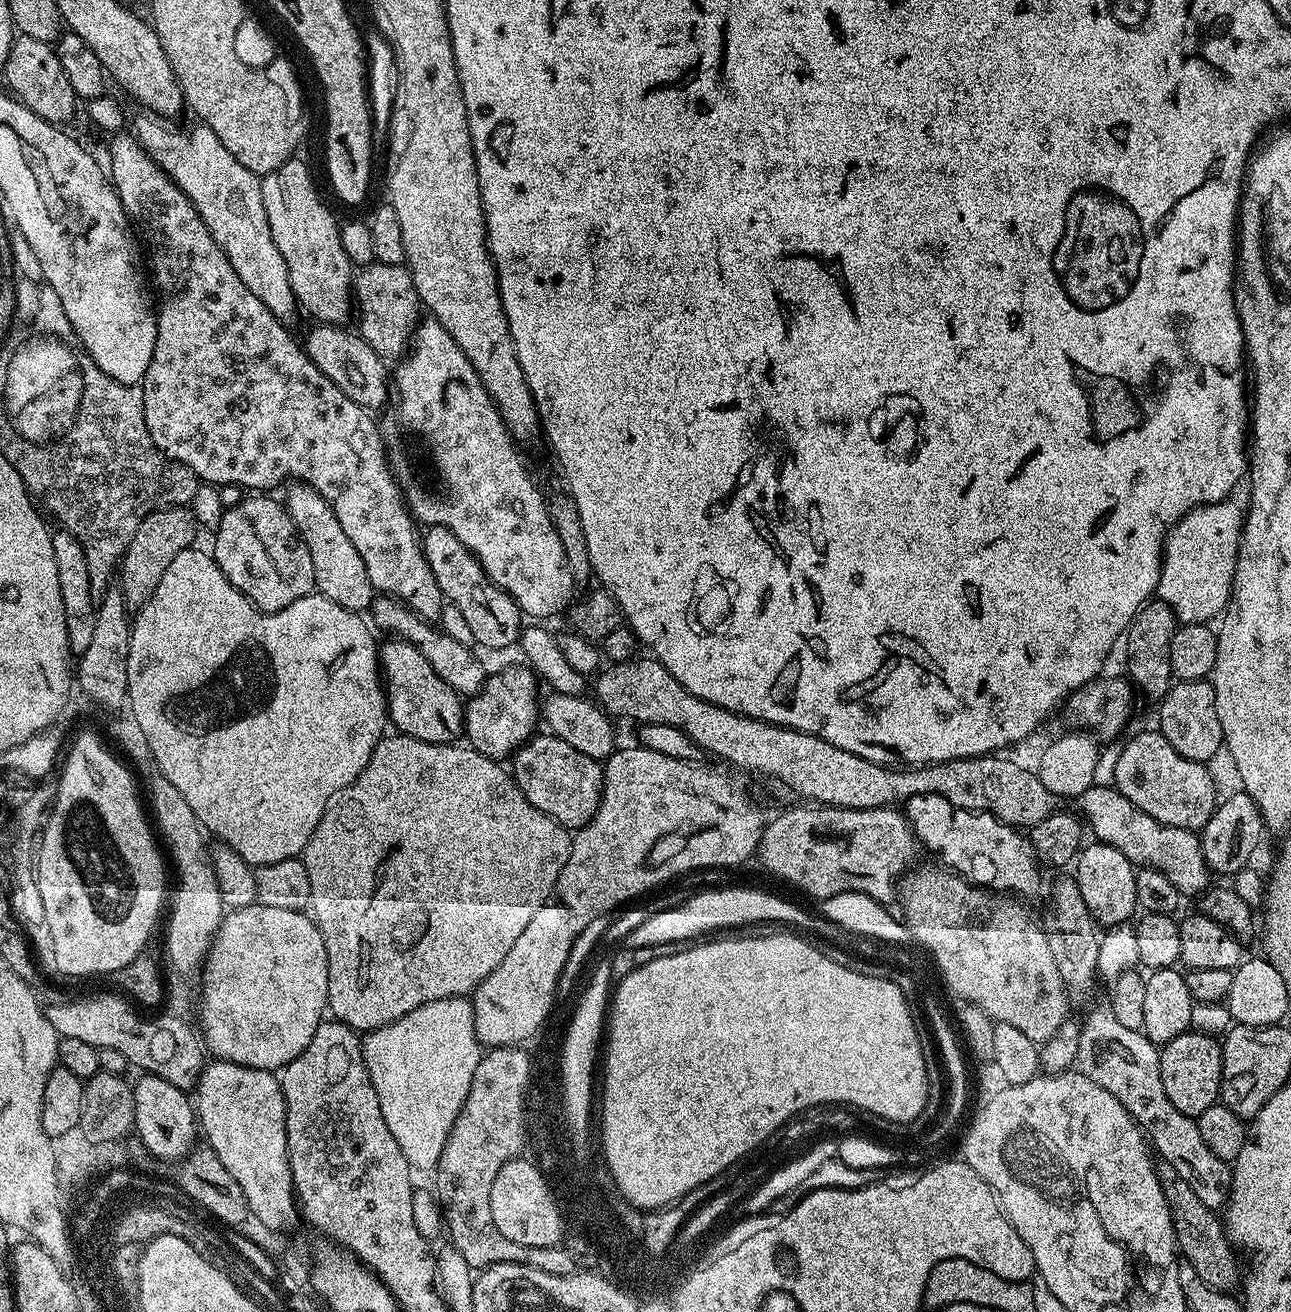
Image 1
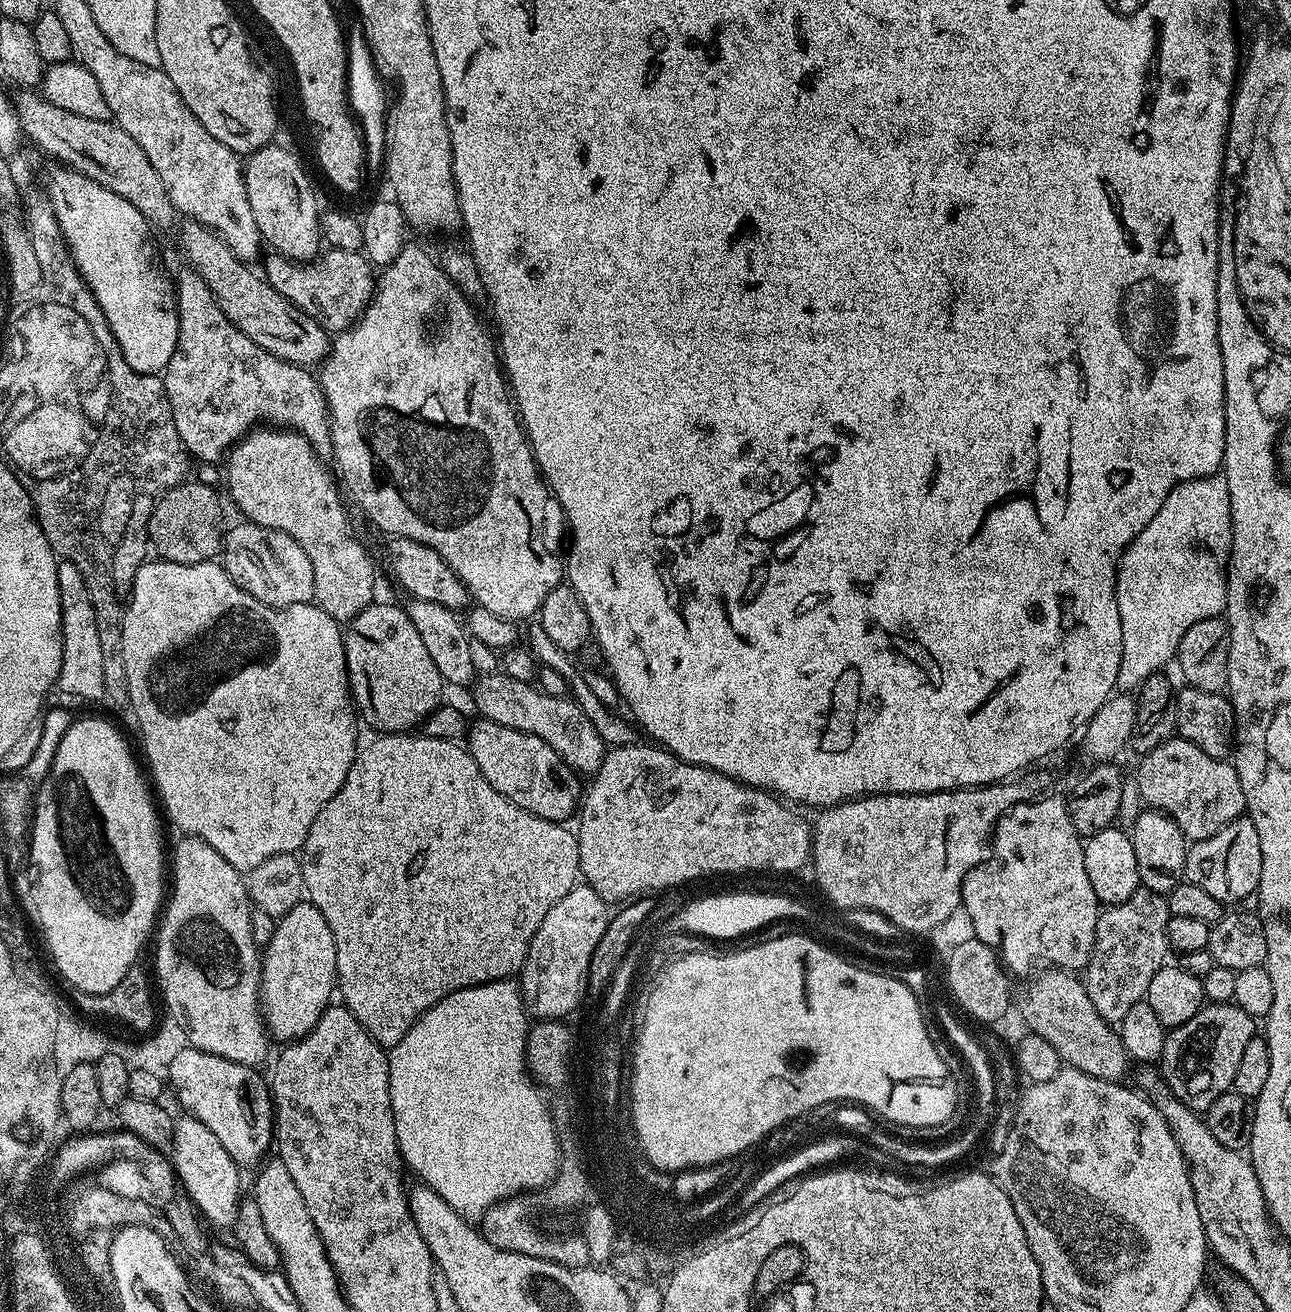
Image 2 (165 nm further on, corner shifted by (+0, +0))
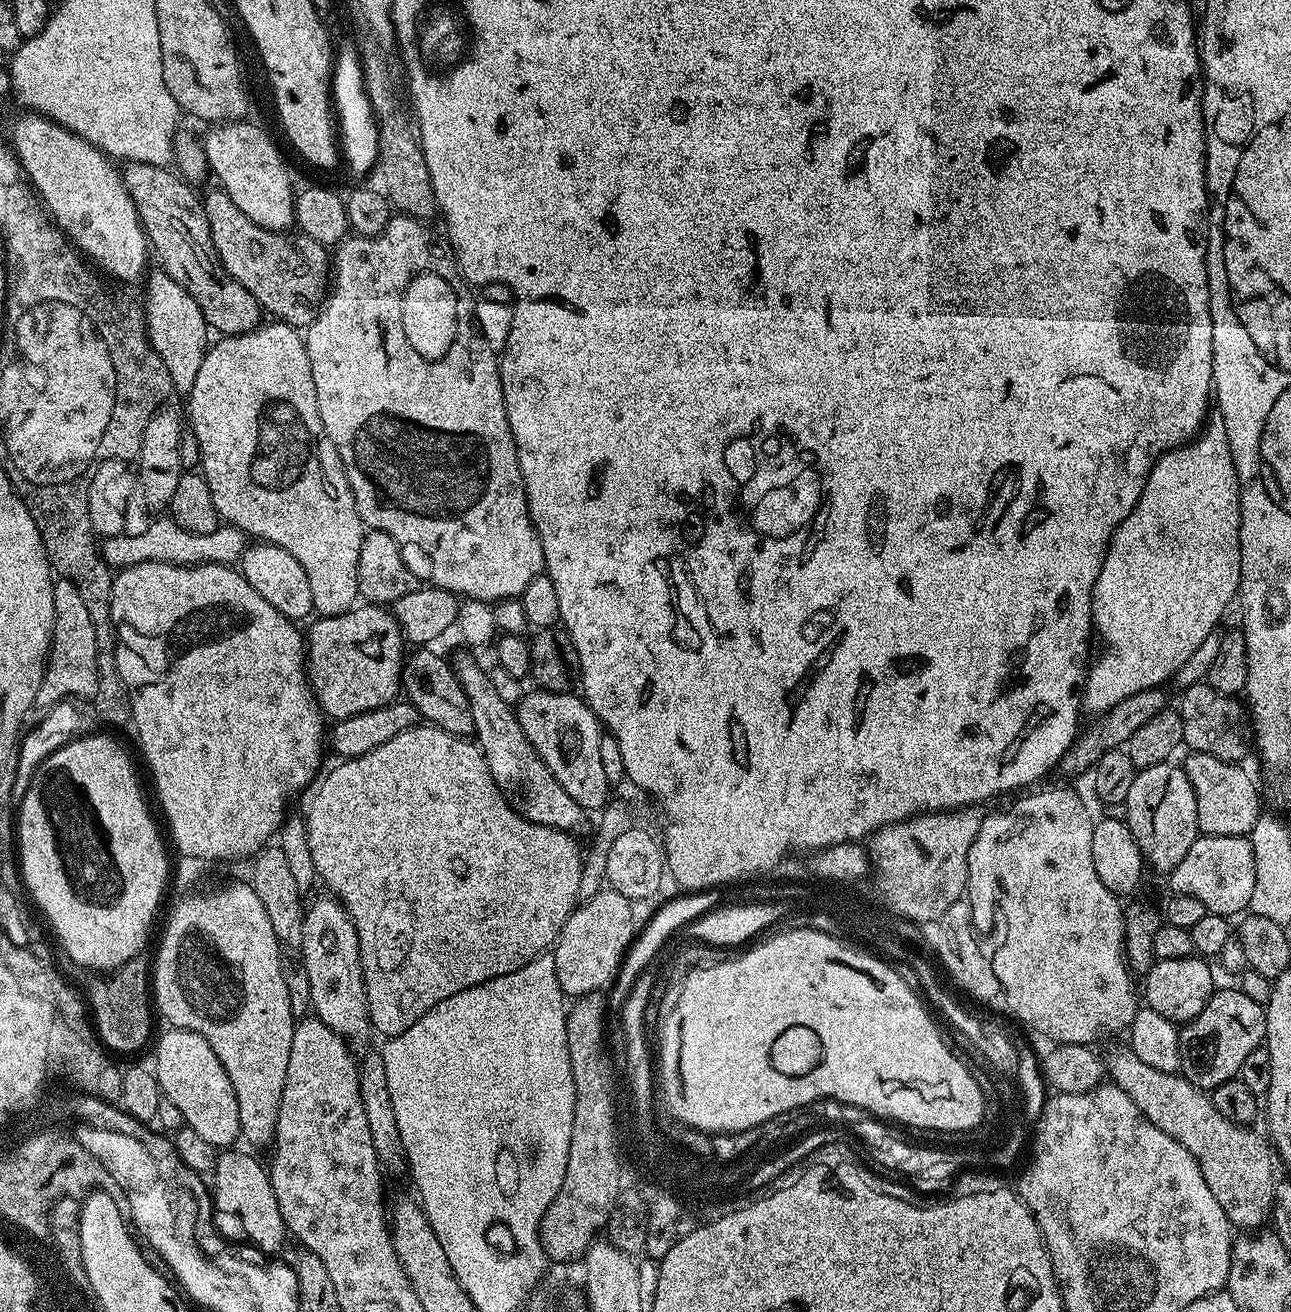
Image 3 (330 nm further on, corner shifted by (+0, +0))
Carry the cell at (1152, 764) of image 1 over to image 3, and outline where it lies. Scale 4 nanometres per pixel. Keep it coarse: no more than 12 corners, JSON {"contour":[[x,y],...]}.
{"contour":[[1182,760],[1206,836],[1248,836],[1260,792],[1239,763]]}

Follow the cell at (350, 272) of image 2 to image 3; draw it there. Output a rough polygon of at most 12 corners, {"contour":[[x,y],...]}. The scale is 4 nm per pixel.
{"contour":[[203,197],[214,250],[269,317],[307,329],[330,252]]}

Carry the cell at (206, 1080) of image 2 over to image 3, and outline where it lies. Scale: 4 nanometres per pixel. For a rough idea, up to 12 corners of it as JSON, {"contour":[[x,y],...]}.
{"contour":[[206,1038],[156,1044],[163,1099],[217,1150],[241,1134],[230,1074]]}

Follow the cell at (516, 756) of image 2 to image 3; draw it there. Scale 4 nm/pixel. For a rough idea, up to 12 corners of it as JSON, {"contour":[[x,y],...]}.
{"contour":[[420,646],[404,661],[402,692],[452,736],[474,733],[451,663]]}

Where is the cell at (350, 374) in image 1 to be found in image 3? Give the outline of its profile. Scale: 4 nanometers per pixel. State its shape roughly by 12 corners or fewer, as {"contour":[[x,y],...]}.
{"contour":[[168,166],[122,175],[159,267],[225,337],[260,304],[220,264],[197,189]]}

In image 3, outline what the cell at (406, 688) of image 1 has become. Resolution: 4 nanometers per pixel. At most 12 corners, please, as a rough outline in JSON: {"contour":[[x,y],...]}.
{"contour":[[364,602],[306,632],[306,671],[325,717],[401,695],[406,639]]}

